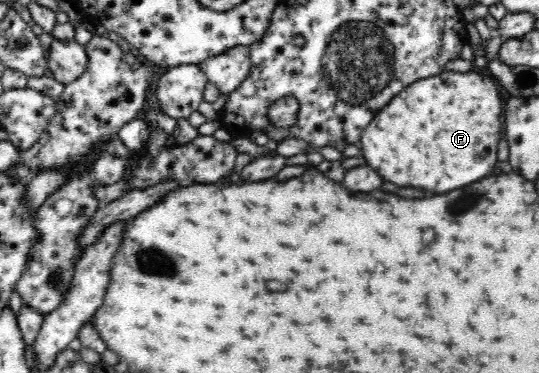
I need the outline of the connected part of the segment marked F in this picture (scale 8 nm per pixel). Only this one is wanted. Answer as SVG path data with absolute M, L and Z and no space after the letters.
M456 67L445 69L434 77L424 77L398 93L364 129L360 149L366 163L386 181L400 187L418 187L430 193L446 193L478 181L498 163L498 143L504 133L502 99L498 85L491 77L474 71L460 73Z

